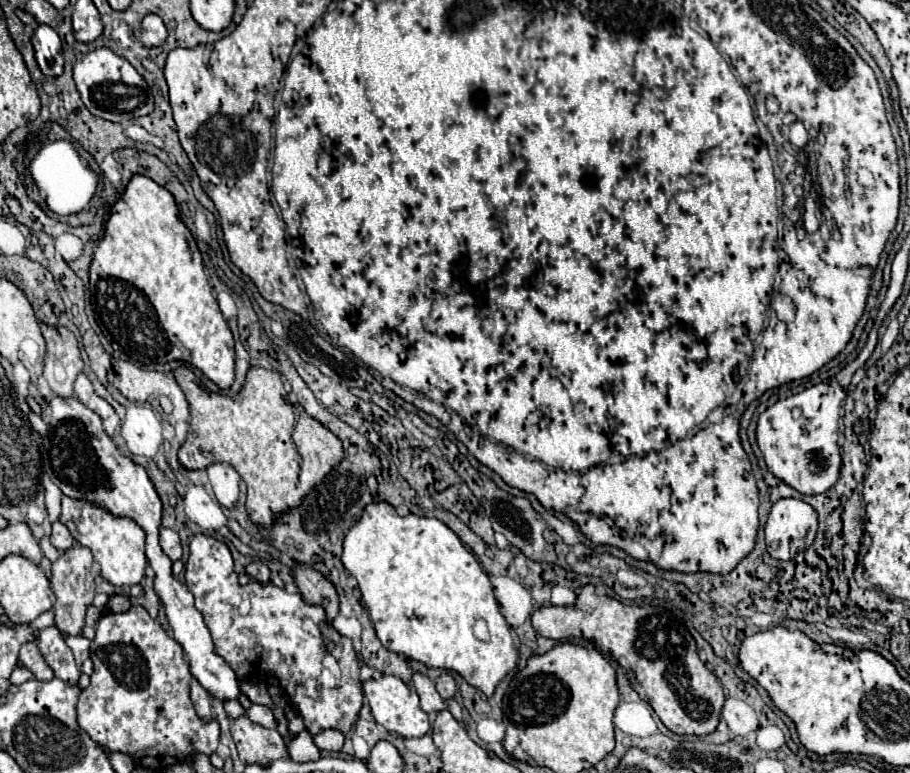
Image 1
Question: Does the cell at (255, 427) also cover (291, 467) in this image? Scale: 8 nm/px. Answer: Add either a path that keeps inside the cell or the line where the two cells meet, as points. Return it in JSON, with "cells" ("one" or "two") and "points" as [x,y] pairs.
{"cells":"one","points":[[267,451]]}

